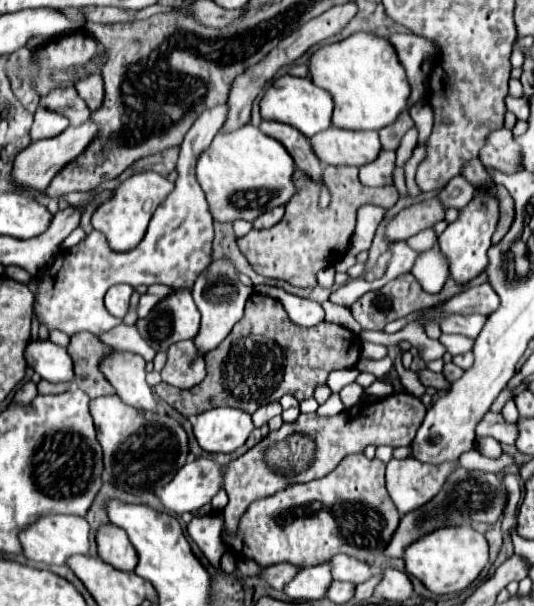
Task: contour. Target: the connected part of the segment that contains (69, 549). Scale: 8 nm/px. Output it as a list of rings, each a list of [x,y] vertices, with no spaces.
[[[50,514],[50,516],[40,516],[36,522],[28,524],[18,532],[18,540],[22,544],[22,552],[28,560],[42,562],[42,564],[58,564],[64,566],[66,558],[74,554],[88,554],[88,522],[80,516],[62,516],[62,514]]]

